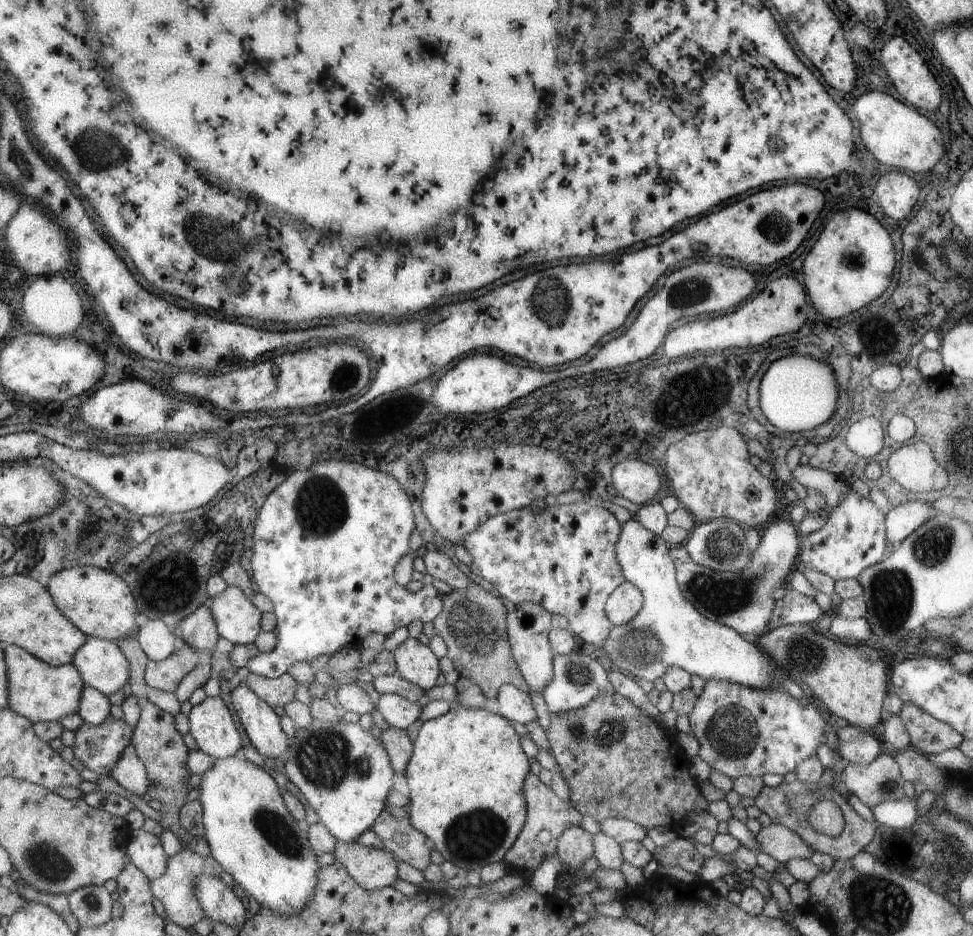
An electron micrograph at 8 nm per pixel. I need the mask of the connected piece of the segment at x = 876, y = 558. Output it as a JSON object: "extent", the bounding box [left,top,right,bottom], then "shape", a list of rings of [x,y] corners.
{"extent":[797,488,890,581],"shape":[[[847,488],[847,494],[829,512],[823,527],[805,538],[799,538],[801,546],[797,558],[800,570],[815,570],[829,576],[833,581],[843,578],[856,579],[861,570],[886,558],[890,549],[885,538],[886,516],[871,499],[865,500],[855,490]]]}

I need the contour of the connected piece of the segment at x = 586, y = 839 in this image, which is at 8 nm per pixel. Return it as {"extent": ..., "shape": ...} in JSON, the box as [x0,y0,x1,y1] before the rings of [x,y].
{"extent":[556,826,593,870],"shape":[[[567,826],[558,836],[556,852],[567,869],[581,870],[583,862],[593,854],[591,834],[580,826]]]}

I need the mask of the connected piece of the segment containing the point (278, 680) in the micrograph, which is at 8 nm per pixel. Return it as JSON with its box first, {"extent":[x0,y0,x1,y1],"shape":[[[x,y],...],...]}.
{"extent":[245,672,297,709],"shape":[[[286,672],[273,679],[249,673],[246,676],[245,686],[273,709],[275,706],[283,707],[294,699],[297,683]]]}

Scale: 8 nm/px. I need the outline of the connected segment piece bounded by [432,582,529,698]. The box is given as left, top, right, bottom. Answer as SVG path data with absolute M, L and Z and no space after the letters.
M469 582L465 590L452 589L449 594L441 595L442 608L441 612L432 620L435 635L444 640L446 644L446 657L451 660L452 665L460 676L469 678L483 694L485 698L495 698L499 686L503 684L511 684L523 692L528 692L529 687L521 676L511 650L507 638L506 622L505 622L505 606L502 604L500 596L487 586L481 586L474 582Z

